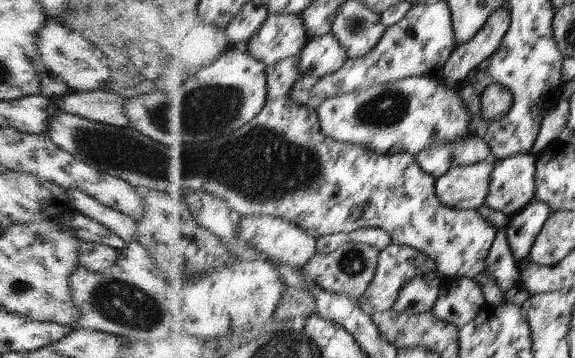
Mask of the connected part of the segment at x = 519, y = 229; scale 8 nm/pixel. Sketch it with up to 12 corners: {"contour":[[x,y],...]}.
{"contour":[[534,200],[505,227],[519,271],[545,221],[549,205]]}

